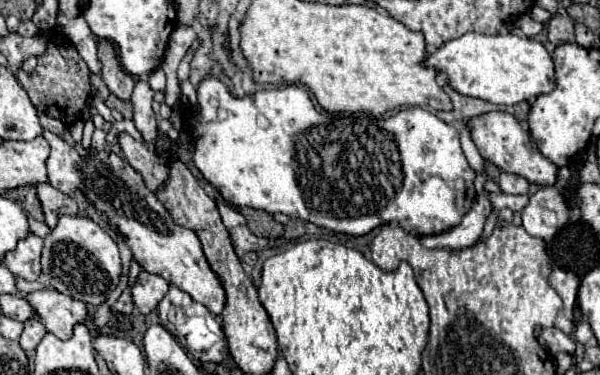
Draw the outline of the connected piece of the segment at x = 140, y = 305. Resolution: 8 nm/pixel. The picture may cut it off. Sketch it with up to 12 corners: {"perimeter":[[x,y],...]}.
{"perimeter":[[139,271],[131,297],[141,313],[151,313],[167,293],[167,281]]}

